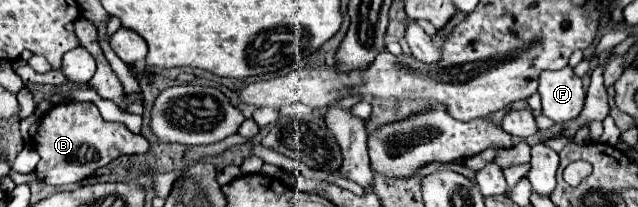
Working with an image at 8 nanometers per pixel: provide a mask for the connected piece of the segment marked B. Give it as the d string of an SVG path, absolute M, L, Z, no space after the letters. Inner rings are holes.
M70 102L52 106L42 118L32 138L34 150L40 154L36 174L50 186L68 186L92 176L98 168L108 166L120 156L146 154L150 142L144 136L132 134L122 122L108 122L100 116L92 102Z

